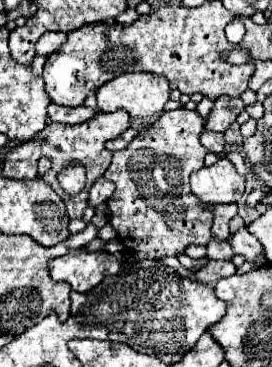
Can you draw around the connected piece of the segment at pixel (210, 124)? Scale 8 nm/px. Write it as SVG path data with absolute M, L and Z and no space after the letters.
M220 97L210 111L210 117L206 121L206 129L224 133L236 121L236 117L244 111L244 107L246 105L242 103L240 97Z

